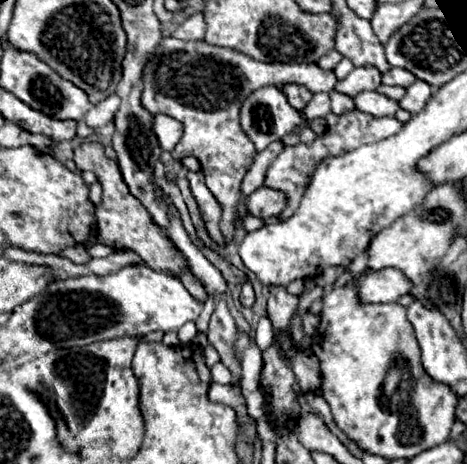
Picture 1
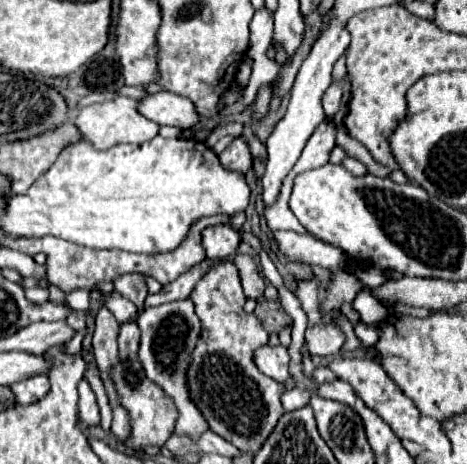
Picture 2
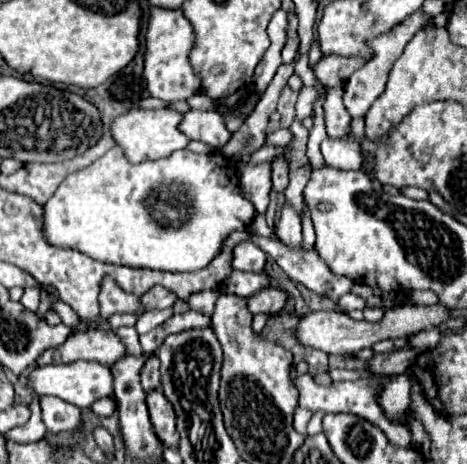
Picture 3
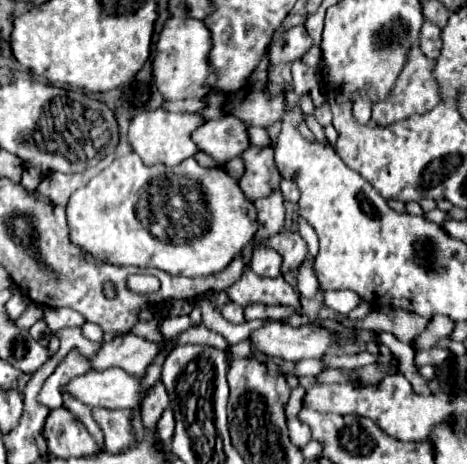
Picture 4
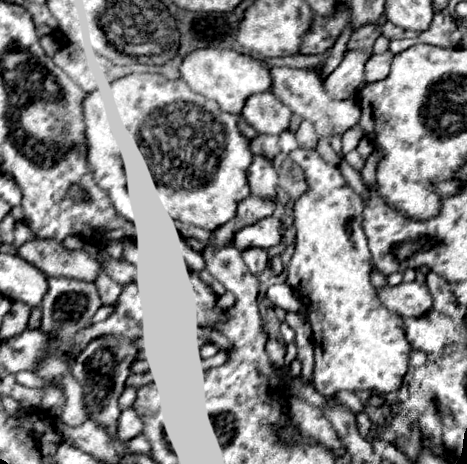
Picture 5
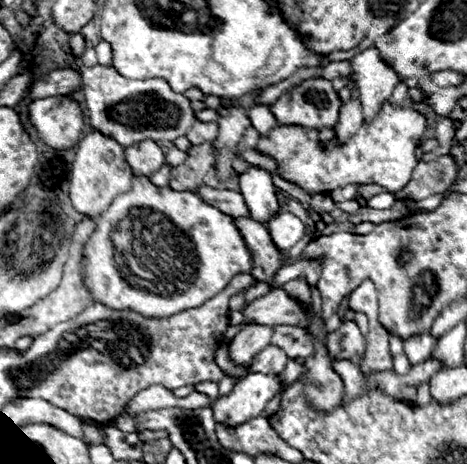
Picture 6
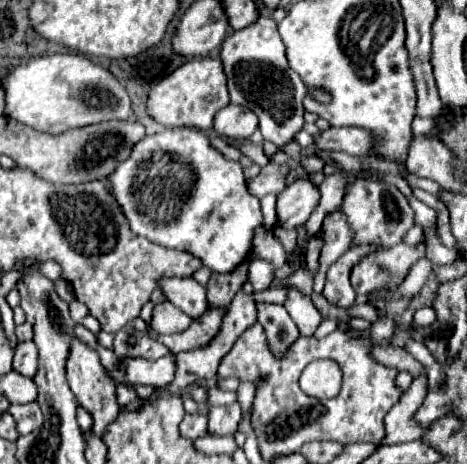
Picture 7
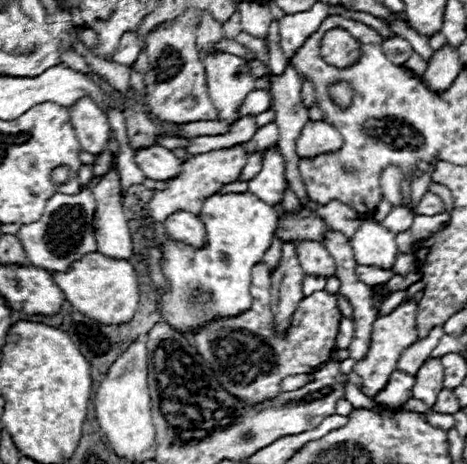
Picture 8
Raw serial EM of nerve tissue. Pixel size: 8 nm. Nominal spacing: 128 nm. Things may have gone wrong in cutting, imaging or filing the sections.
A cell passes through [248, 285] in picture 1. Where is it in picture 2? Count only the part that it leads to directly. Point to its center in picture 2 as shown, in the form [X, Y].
[259, 152]

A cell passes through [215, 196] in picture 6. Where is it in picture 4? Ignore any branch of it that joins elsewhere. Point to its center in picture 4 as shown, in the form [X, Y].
[262, 179]

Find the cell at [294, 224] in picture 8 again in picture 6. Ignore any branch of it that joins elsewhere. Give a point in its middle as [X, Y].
[269, 258]

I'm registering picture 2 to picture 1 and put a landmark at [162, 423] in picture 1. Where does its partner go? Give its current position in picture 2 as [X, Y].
[398, 89]

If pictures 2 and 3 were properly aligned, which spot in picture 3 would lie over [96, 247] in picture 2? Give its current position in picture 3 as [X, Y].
[114, 262]

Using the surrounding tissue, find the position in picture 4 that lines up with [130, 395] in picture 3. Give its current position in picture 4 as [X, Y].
[137, 406]

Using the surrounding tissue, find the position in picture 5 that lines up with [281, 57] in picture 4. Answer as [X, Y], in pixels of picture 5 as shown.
[344, 66]

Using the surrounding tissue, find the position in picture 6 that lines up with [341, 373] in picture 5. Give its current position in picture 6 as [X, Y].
[403, 162]

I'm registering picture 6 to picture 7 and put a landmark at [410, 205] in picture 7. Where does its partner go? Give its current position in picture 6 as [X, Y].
[339, 91]

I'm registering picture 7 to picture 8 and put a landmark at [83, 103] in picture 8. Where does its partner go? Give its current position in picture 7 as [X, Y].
[389, 134]

